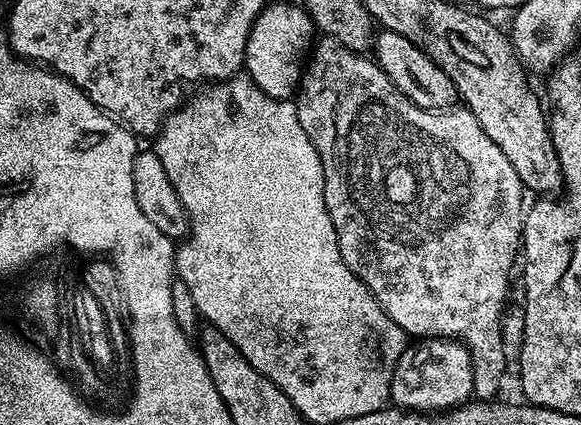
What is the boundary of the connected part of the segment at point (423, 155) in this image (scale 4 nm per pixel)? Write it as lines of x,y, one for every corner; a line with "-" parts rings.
321,36
315,42
310,60
304,66
304,76
300,78
300,87
294,97
298,111
298,123
302,123
302,131
310,135
310,143
320,156
324,168
324,198
326,211
330,211
330,223
336,228
338,253
346,263
346,267
368,290
378,299
382,311
396,324
405,335
412,339
425,337
450,337
463,341
472,356
474,367
474,393
481,401
490,401
497,396
500,384
504,381
504,372
508,369
508,353
504,350
504,304
508,301
508,276
512,273
512,264
517,264
518,254
522,249
524,236
524,215
526,190
518,179
518,171
514,171
510,159
502,155
502,150
486,131
474,119
474,115
463,107
450,109
423,109
418,107
380,70
371,56
353,53
342,43
330,36

